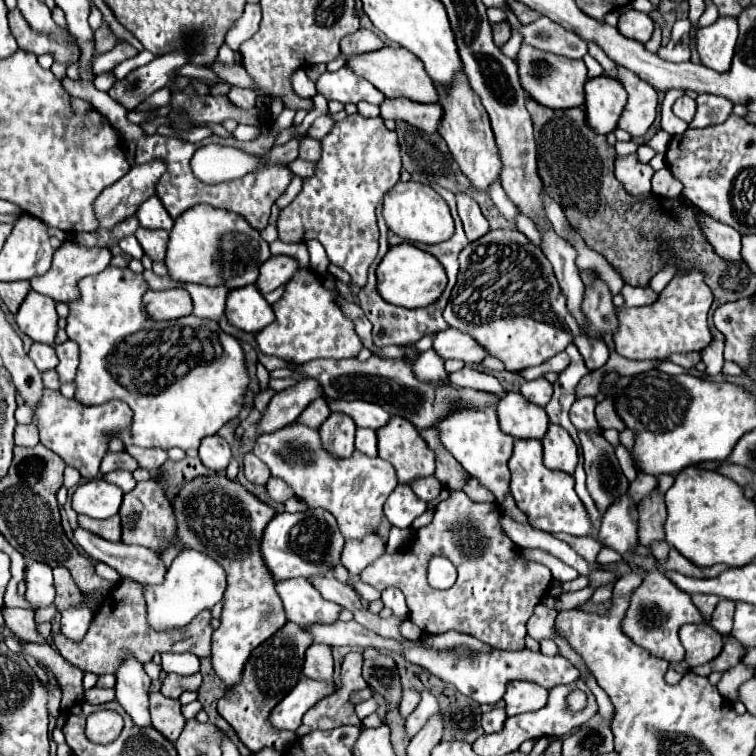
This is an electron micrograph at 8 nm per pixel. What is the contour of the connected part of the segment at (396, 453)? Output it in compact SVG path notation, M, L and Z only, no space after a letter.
M392 417L378 433L378 457L392 463L398 483L410 485L416 479L434 475L434 451L428 449L418 429L402 417Z

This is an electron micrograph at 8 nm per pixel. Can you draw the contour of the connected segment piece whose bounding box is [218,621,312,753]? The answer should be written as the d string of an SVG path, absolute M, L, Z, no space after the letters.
M288 621L278 633L274 633L274 637L270 637L258 649L254 649L244 667L240 685L232 687L218 701L218 713L232 725L238 739L250 749L250 753L258 753L264 747L272 747L280 753L286 753L290 745L298 739L296 733L292 731L274 731L268 723L268 715L298 683L304 665L304 653L310 645L312 645L312 635Z

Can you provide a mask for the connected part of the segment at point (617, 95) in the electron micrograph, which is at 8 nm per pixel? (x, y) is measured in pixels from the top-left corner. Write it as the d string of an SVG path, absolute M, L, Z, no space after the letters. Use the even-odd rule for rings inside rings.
M600 75L586 83L586 119L594 133L610 133L616 129L618 117L626 105L626 91L620 81Z

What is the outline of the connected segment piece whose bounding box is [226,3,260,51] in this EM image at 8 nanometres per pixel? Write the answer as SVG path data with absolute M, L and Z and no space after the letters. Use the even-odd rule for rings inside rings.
M246 5L242 17L236 21L236 25L226 33L226 45L232 51L238 51L242 41L248 41L256 31L260 23L260 5Z

